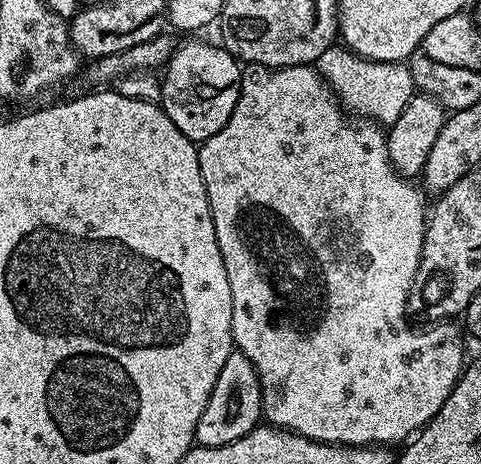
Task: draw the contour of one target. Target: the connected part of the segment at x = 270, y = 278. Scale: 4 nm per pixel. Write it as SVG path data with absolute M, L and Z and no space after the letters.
M309 64L288 68L251 66L240 75L237 106L233 106L229 122L225 122L225 126L221 126L213 138L202 141L198 149L201 178L209 198L209 210L213 214L217 246L225 262L225 274L229 274L229 294L233 294L231 338L234 347L249 358L255 373L259 375L266 423L276 428L286 428L298 436L308 436L310 440L322 444L392 446L398 440L406 441L414 437L424 424L435 417L437 410L441 410L445 398L449 398L455 383L462 376L465 336L455 322L435 322L415 332L414 326L407 321L407 299L411 296L411 287L421 262L429 219L429 200L427 204L424 189L414 179L400 176L391 164L386 131L374 120L348 114L318 67Z

